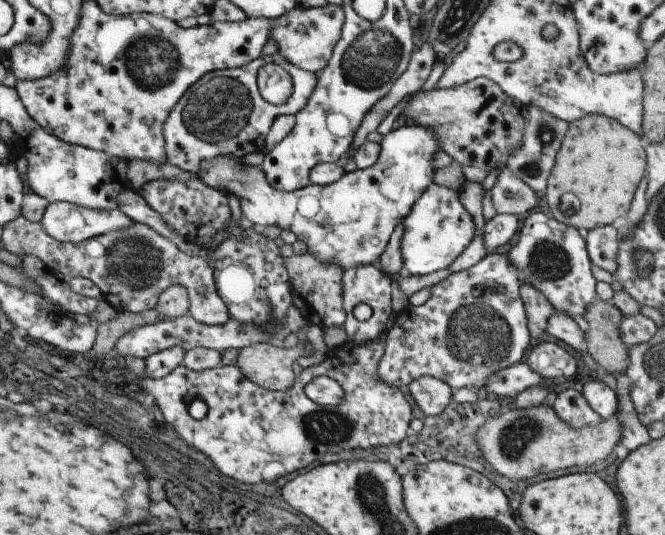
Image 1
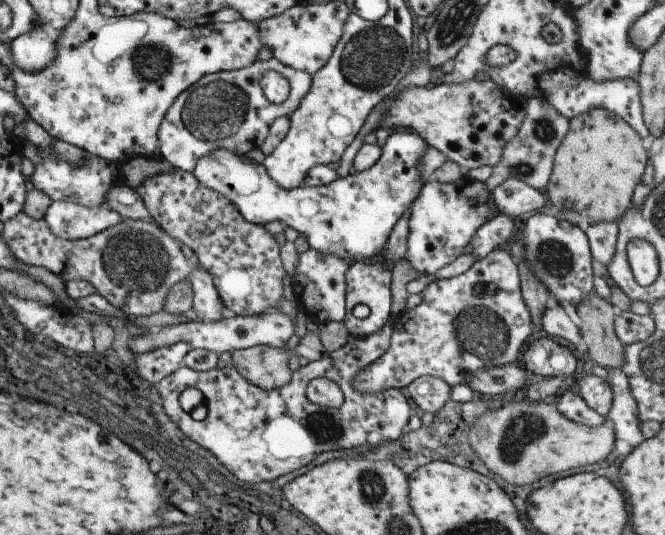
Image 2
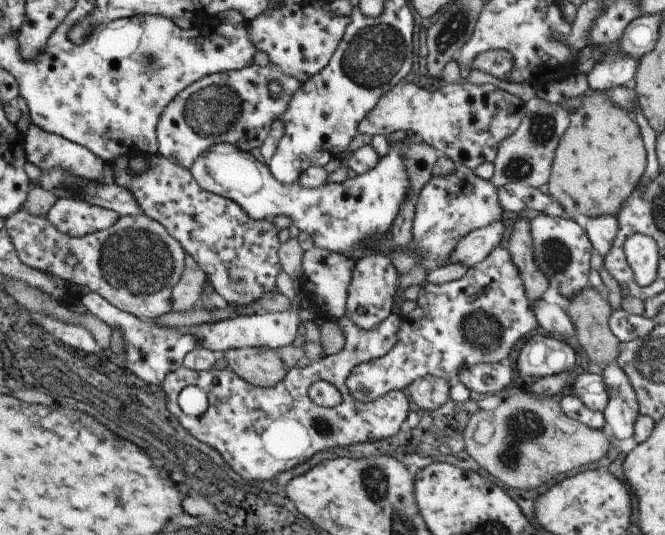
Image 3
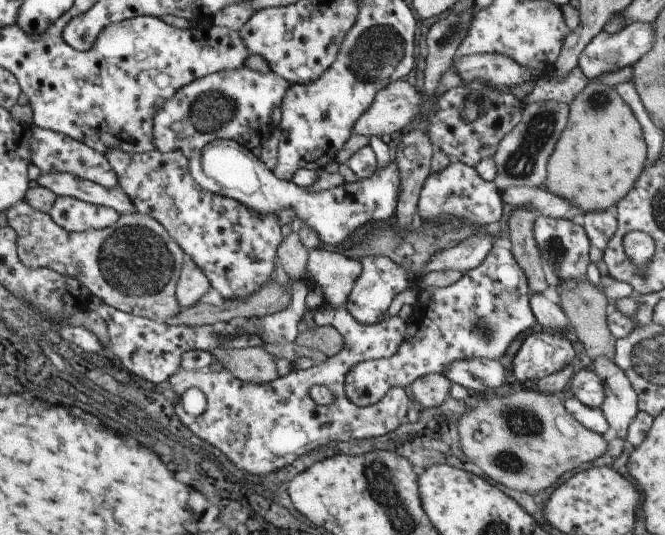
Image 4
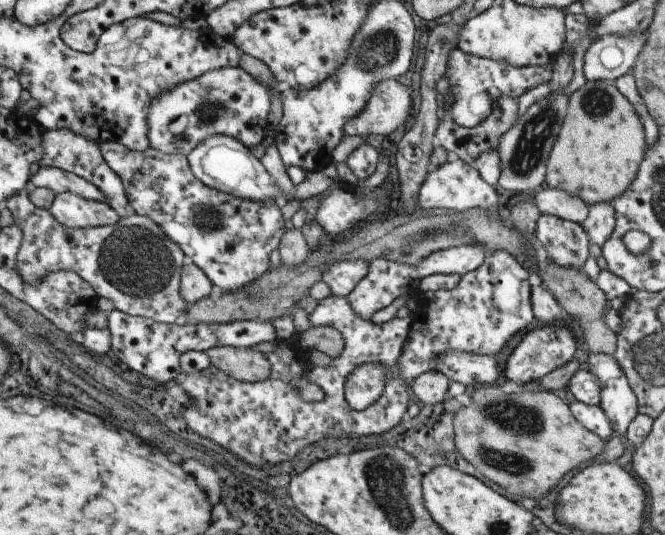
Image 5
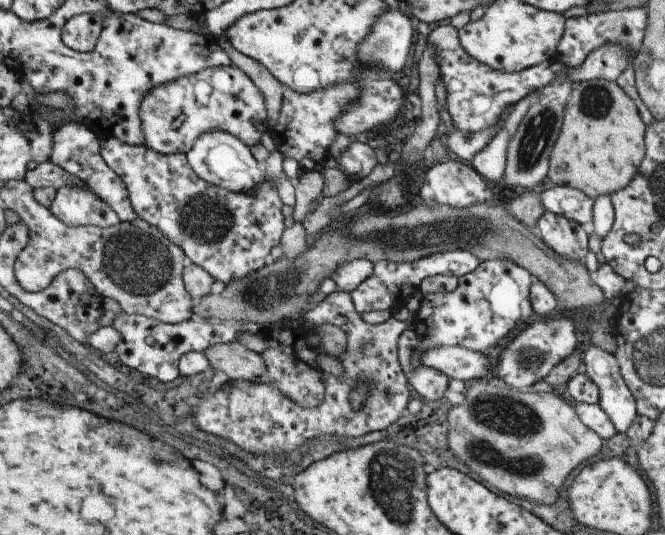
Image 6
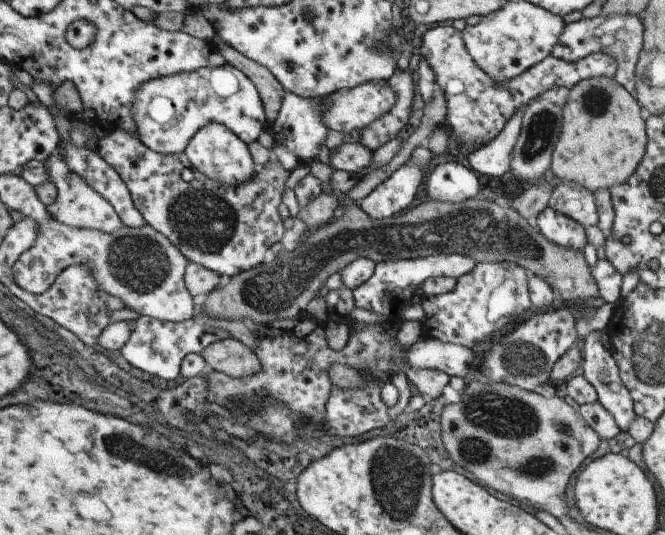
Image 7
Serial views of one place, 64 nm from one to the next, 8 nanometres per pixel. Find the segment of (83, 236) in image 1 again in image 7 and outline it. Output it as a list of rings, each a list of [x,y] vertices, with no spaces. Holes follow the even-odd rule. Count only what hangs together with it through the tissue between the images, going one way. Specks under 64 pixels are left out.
[[[53,152],[45,162],[45,168],[49,170],[51,182],[57,186],[57,198],[47,206],[47,212],[51,214],[51,218],[55,218],[57,222],[71,226],[71,228],[83,228],[83,230],[101,230],[105,234],[111,234],[115,230],[119,230],[123,226],[123,222],[119,220],[119,216],[115,214],[113,206],[99,194],[95,192],[91,186],[87,186],[77,174],[73,174],[63,158],[59,156],[59,152]]]

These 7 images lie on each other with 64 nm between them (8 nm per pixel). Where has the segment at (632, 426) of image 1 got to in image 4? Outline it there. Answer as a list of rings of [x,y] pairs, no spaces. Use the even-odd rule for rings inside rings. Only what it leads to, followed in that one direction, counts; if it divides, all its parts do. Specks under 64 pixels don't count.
[[[599,358],[593,364],[593,372],[601,378],[601,386],[605,390],[605,400],[601,410],[605,414],[607,426],[615,430],[619,440],[627,438],[629,424],[637,416],[637,394],[631,388],[625,372],[609,358]]]

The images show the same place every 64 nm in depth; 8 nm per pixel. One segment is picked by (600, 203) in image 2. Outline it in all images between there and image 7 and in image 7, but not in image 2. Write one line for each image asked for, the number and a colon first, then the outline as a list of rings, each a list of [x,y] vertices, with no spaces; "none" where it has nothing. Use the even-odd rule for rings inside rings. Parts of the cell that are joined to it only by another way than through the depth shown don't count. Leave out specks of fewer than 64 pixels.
3: [[[593,96],[569,114],[569,128],[553,154],[547,196],[563,208],[561,218],[565,220],[575,220],[579,214],[587,218],[617,216],[623,202],[637,188],[645,164],[647,150],[635,120],[609,100]]]
4: [[[587,82],[569,104],[569,120],[547,160],[547,192],[565,198],[583,214],[613,208],[645,170],[647,146],[641,126],[615,88]]]
5: [[[585,82],[569,96],[565,122],[545,164],[545,184],[581,198],[587,206],[609,204],[629,190],[645,152],[645,130],[627,98],[613,82]]]
6: [[[575,82],[563,112],[563,126],[551,150],[547,178],[555,186],[581,190],[591,200],[623,190],[645,156],[645,124],[633,100],[617,82]]]
7: [[[589,78],[577,82],[569,90],[569,98],[563,108],[561,134],[553,148],[549,170],[553,172],[555,178],[575,182],[587,188],[591,194],[595,194],[597,190],[609,190],[611,186],[621,186],[623,182],[627,182],[637,170],[639,162],[643,160],[645,146],[647,146],[645,114],[639,102],[621,84],[617,84],[615,78]]]

